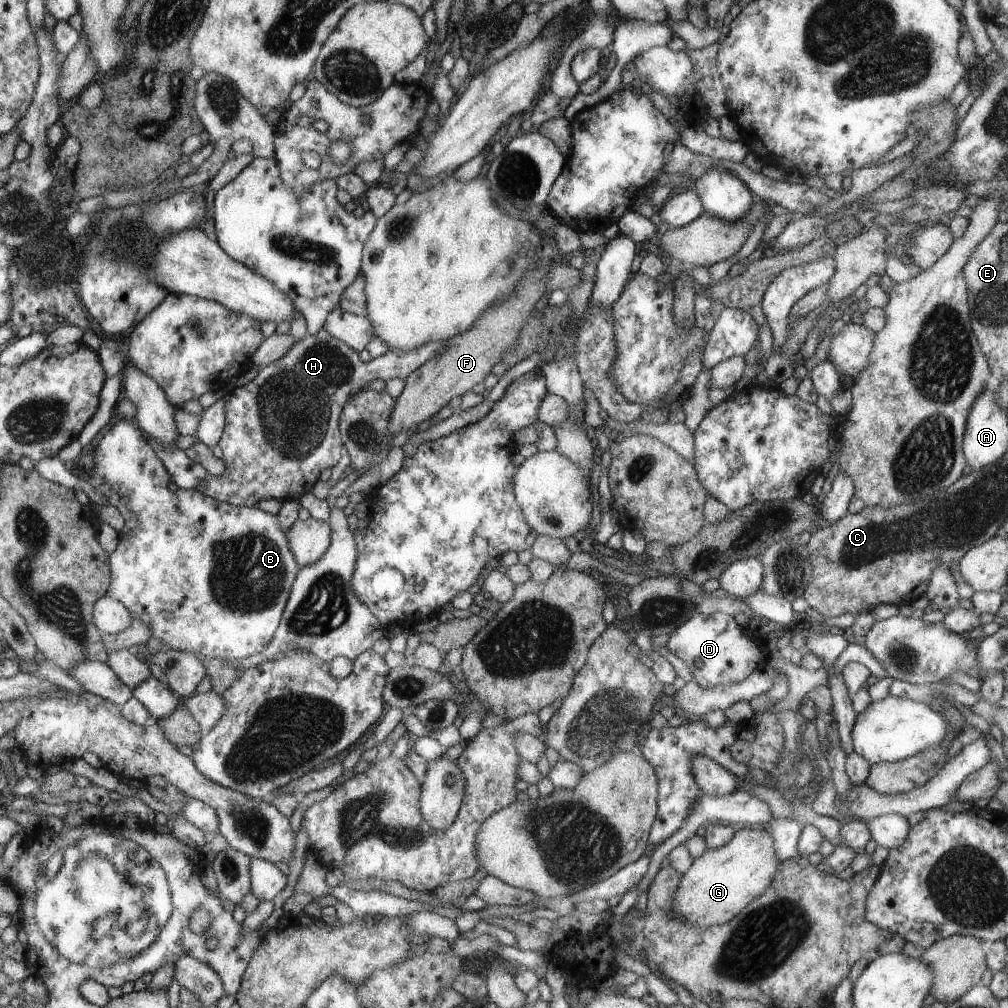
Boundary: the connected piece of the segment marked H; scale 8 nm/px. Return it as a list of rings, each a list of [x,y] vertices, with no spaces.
[[[324,329],[318,331],[316,334],[308,335],[303,339],[300,339],[290,350],[278,360],[267,364],[265,367],[262,367],[259,370],[259,373],[256,375],[254,380],[251,380],[248,384],[242,385],[241,387],[236,387],[230,391],[227,391],[224,396],[225,402],[225,419],[226,426],[224,427],[221,439],[219,440],[219,446],[222,449],[223,456],[222,460],[225,466],[223,474],[219,475],[210,475],[207,479],[201,480],[201,483],[198,483],[197,491],[204,494],[204,496],[209,496],[214,500],[222,501],[223,503],[228,503],[234,506],[245,506],[245,507],[254,507],[256,502],[260,500],[270,500],[276,498],[279,502],[294,501],[297,497],[302,497],[304,494],[310,492],[312,486],[316,486],[314,482],[318,480],[320,472],[326,470],[326,468],[332,468],[344,454],[347,454],[346,448],[342,446],[342,441],[340,440],[340,433],[338,432],[338,425],[341,420],[342,408],[345,408],[345,404],[353,398],[357,392],[362,391],[362,388],[376,378],[381,378],[384,381],[388,381],[392,378],[403,378],[406,379],[410,374],[412,374],[417,368],[420,368],[427,360],[430,360],[430,357],[433,357],[436,353],[439,353],[444,347],[445,342],[432,342],[425,344],[424,347],[417,348],[413,351],[402,352],[400,350],[393,351],[390,349],[388,352],[380,355],[377,358],[373,358],[370,362],[360,362],[358,354],[354,349],[351,349],[349,345],[336,340],[330,336],[329,332],[326,332]]]

